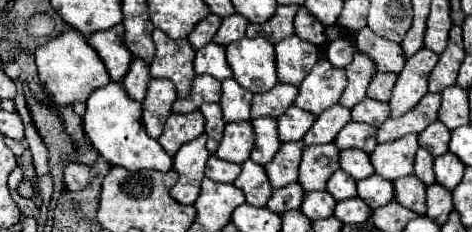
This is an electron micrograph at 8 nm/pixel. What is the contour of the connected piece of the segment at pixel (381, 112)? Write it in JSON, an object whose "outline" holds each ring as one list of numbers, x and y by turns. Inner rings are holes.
{"outline":[[369,97,359,101,351,109,353,121,361,121,361,123,367,123,367,125,373,125,373,127,379,127,387,117,389,117,389,105,375,101,375,99,369,99]]}

